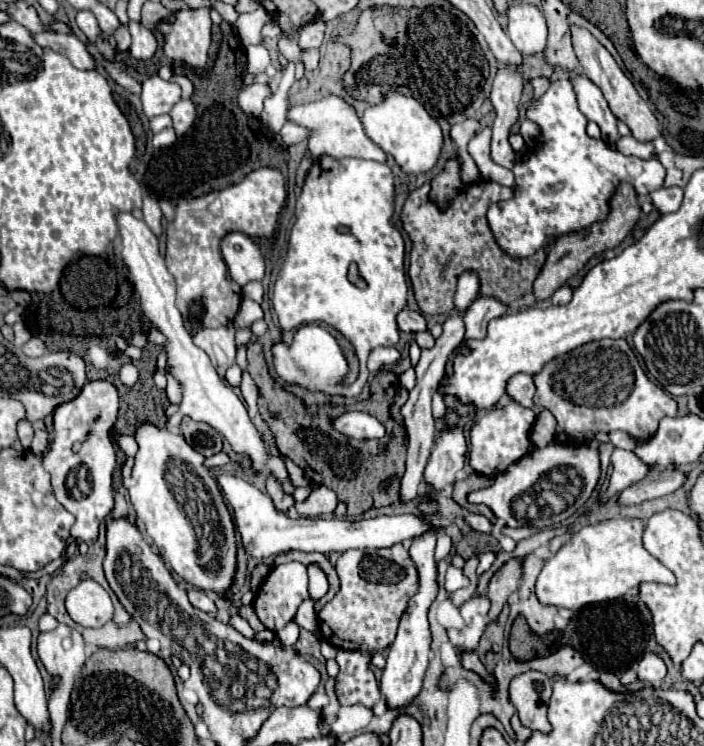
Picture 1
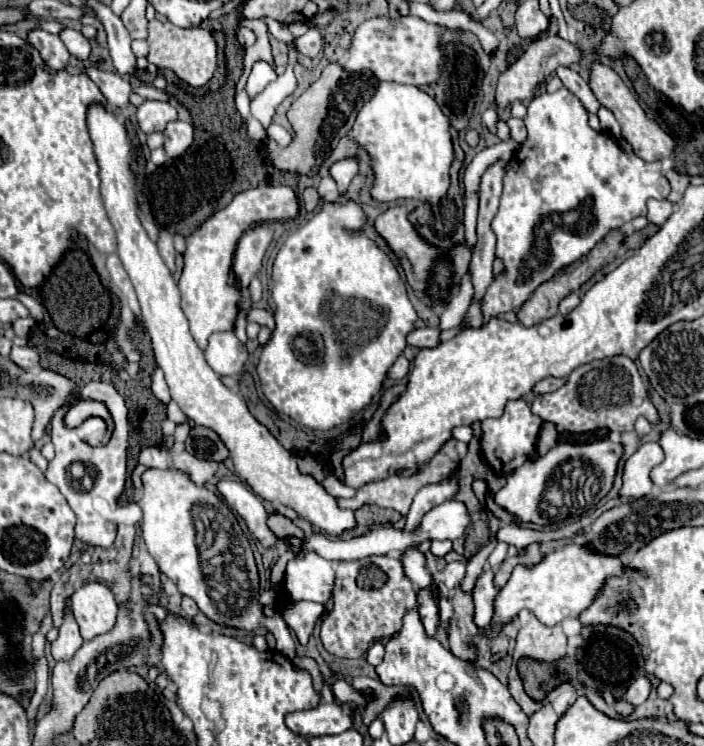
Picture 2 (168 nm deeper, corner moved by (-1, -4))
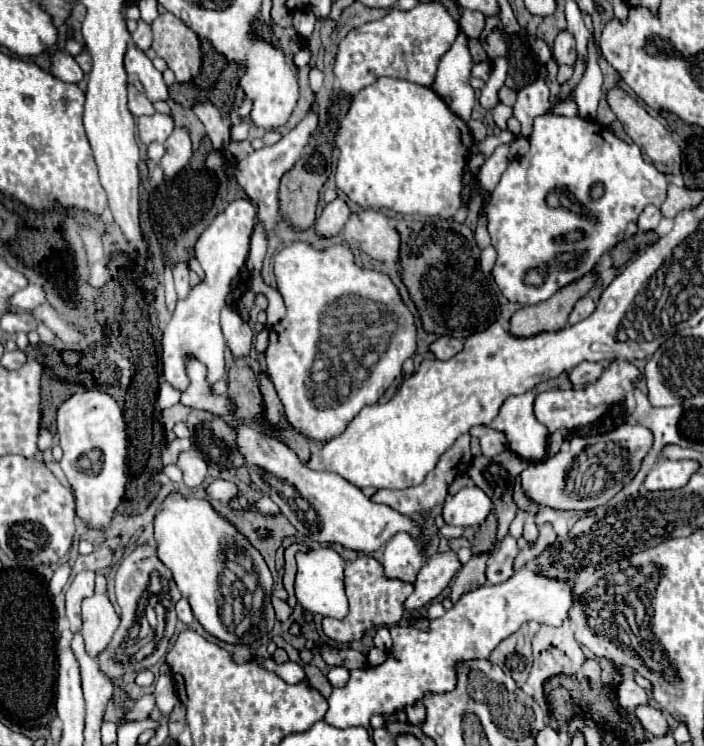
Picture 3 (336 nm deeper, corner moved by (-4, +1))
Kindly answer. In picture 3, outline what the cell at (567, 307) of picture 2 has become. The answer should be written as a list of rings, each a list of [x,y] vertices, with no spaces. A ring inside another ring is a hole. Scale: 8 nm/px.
[[[581,297],[581,299],[575,303],[575,307],[573,307],[571,315],[569,315],[569,323],[577,323],[577,321],[581,321],[583,317],[591,315],[593,309],[595,309],[593,299],[591,299],[591,297]]]

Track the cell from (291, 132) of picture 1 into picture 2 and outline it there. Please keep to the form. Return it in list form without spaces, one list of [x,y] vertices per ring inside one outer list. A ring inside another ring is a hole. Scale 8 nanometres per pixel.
[[[272,124],[272,126],[268,128],[268,136],[270,136],[274,142],[278,142],[280,146],[288,146],[288,144],[292,142],[292,136],[290,136],[282,126],[278,126],[278,124]]]

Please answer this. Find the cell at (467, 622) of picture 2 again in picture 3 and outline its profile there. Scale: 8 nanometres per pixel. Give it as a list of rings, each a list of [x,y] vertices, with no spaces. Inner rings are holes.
[[[487,553],[473,555],[471,561],[459,571],[459,575],[455,577],[453,587],[451,587],[453,605],[461,599],[461,595],[465,595],[467,591],[473,591],[485,583],[485,561],[487,561]]]

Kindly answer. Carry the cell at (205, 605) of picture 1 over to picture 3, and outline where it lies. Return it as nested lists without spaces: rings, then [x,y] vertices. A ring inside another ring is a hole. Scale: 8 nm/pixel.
[[[179,599],[177,601],[177,617],[183,621],[183,623],[191,623],[195,617],[193,617],[193,611],[191,611],[191,605],[187,603],[187,599]]]

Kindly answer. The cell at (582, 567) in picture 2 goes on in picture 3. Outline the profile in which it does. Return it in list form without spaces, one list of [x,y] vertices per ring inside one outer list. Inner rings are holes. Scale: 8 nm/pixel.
[[[531,563],[519,569],[511,579],[499,585],[483,585],[465,593],[453,609],[443,617],[433,619],[429,631],[413,627],[391,627],[393,655],[377,669],[355,669],[343,689],[333,689],[325,721],[333,727],[347,729],[353,725],[369,727],[371,715],[391,715],[395,709],[423,699],[427,691],[443,693],[455,687],[455,663],[465,659],[487,659],[501,639],[515,633],[523,623],[537,621],[561,625],[573,607],[573,583],[559,581],[539,573]]]

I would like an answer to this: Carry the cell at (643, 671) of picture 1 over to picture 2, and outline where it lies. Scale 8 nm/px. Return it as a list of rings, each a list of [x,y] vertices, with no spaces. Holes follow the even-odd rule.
[[[638,676],[638,678],[634,678],[634,682],[630,684],[624,700],[630,702],[632,706],[638,706],[638,704],[642,704],[642,702],[648,698],[650,688],[652,688],[652,686],[650,686],[650,680],[648,680],[646,676]]]

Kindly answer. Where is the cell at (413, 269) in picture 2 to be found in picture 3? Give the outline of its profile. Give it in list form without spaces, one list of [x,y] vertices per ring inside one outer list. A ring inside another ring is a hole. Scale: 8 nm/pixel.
[[[361,211],[353,213],[343,227],[343,237],[349,247],[365,251],[369,257],[397,263],[401,251],[399,231],[391,225],[391,219],[381,211]]]

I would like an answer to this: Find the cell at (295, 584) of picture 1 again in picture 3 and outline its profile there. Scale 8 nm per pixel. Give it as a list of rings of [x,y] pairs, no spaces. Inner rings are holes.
[[[319,547],[319,549],[309,549],[309,551],[299,551],[295,555],[297,559],[297,577],[295,577],[295,595],[297,601],[323,617],[335,617],[343,619],[347,615],[347,597],[343,589],[343,567],[345,561],[337,551],[331,547]]]

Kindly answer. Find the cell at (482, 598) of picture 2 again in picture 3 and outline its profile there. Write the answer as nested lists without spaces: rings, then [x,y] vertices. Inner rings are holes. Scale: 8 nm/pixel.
[[[505,537],[497,551],[491,555],[487,561],[487,581],[489,583],[503,583],[507,581],[515,571],[513,571],[513,557],[517,555],[519,547],[513,537]]]

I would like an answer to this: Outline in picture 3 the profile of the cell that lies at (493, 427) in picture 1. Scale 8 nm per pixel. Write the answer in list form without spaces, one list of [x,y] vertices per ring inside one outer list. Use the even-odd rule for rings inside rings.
[[[531,391],[509,397],[491,423],[495,431],[507,437],[509,451],[525,461],[543,459],[547,443],[547,427],[535,419],[533,399],[535,393]]]

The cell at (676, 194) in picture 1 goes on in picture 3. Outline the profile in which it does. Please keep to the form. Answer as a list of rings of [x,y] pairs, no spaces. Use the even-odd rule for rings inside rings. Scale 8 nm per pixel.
[[[649,205],[641,215],[639,215],[639,219],[637,219],[637,225],[639,225],[639,229],[643,229],[643,231],[651,231],[651,229],[657,229],[657,225],[659,225],[659,221],[661,221],[661,211],[659,211],[659,207],[655,207],[655,205]]]

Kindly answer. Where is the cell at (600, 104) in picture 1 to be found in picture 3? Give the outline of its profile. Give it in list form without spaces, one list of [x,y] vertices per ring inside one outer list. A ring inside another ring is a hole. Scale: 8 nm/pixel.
[[[561,31],[561,33],[555,37],[555,43],[553,43],[553,61],[555,61],[557,65],[575,67],[575,63],[577,63],[575,39],[571,37],[569,31]]]

